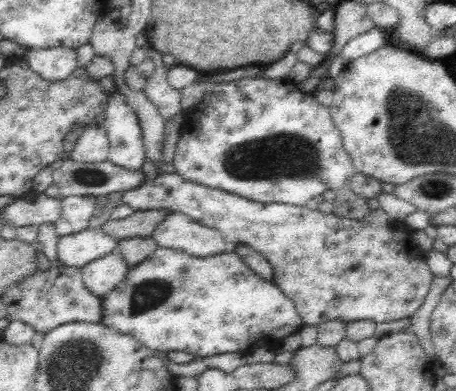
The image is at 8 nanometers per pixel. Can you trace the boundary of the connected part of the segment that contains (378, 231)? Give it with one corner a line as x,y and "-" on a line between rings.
176,172
159,173
148,183
125,192
121,203
130,205
134,211
171,209
183,213
205,227
220,231
228,243
228,252
232,252
239,244
254,249
272,267
272,283
293,301
302,323
308,325
317,326
328,319
341,319
345,322
369,319
380,323
411,317
425,301
430,283
435,277
426,264
424,252
412,243
411,230
405,222
390,221
382,208
370,210
358,219
352,215
324,214
308,206
265,204
197,184

